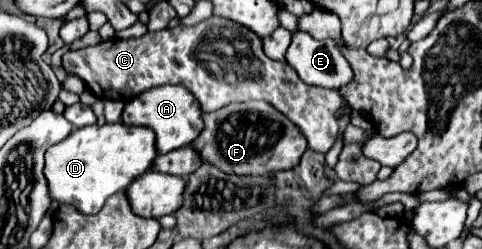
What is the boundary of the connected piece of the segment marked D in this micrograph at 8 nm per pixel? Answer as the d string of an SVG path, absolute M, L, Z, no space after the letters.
M106 123L106 125L92 125L92 127L82 127L76 129L68 141L60 141L56 145L52 145L46 151L46 167L44 167L44 175L48 179L48 187L50 187L50 195L60 201L60 203L70 203L74 205L78 211L86 213L86 215L94 215L102 209L104 201L118 193L118 191L126 191L128 185L144 175L150 167L152 161L156 157L156 145L154 145L154 133L152 129L146 127L130 127L124 123Z

